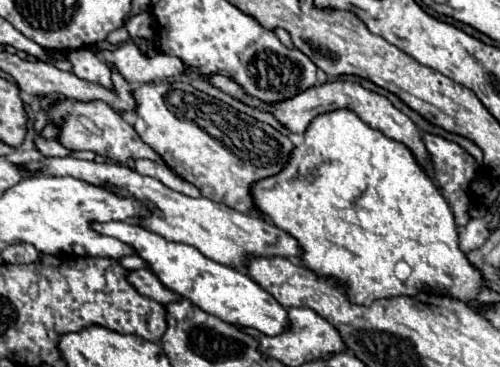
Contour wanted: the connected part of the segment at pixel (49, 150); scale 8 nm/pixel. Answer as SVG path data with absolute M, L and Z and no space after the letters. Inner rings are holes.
M36 136L34 144L36 144L36 150L38 150L42 156L68 156L68 154L70 154L70 150L66 150L64 146L60 146L60 142L46 140L44 136Z

